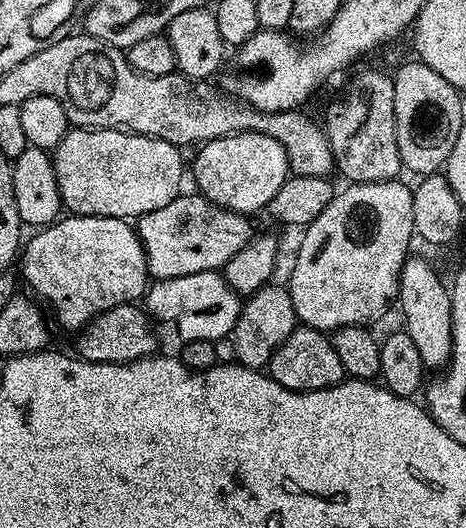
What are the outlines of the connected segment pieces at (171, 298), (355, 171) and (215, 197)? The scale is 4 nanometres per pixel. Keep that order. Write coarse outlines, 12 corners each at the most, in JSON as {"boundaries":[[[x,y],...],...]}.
{"boundaries":[[[219,271],[156,280],[146,311],[181,341],[231,337],[241,297]],[[364,72],[328,108],[335,171],[402,172],[394,79]],[[233,132],[199,145],[199,195],[267,209],[290,175],[274,138]]]}

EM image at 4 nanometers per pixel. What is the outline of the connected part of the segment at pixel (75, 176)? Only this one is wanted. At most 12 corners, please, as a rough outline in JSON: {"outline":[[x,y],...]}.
{"outline":[[73,127],[51,153],[77,216],[150,214],[181,195],[177,145]]}

